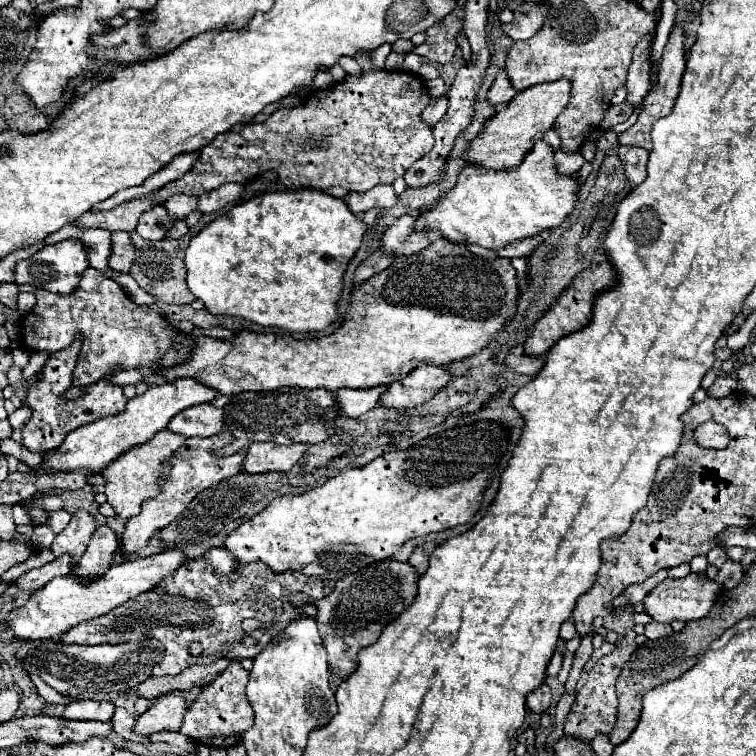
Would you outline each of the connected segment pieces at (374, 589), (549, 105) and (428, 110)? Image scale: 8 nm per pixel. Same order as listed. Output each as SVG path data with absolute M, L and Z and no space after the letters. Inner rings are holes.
M376 562L366 568L360 568L354 574L344 576L336 582L336 588L330 596L316 600L316 622L324 646L328 650L328 670L330 670L330 688L336 690L340 682L348 678L358 666L358 650L370 646L378 640L384 626L404 612L416 596L416 582L420 574L408 562Z
M558 80L548 84L538 84L518 92L498 114L488 118L478 132L478 136L470 142L468 150L464 152L462 160L470 166L482 166L490 170L504 170L520 164L524 154L542 140L544 132L550 130L558 118L558 114L566 108L570 96L570 82Z
M442 96L442 98L438 98L438 100L430 100L430 104L424 108L424 112L422 112L422 120L424 120L424 124L428 124L428 126L434 126L444 114L446 114L446 106L448 106L448 100Z

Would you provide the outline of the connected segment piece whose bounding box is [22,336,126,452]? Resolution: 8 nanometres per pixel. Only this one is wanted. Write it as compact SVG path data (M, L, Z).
M76 336L76 340L68 348L54 352L44 364L42 379L36 380L32 384L32 388L28 390L26 404L32 408L34 416L22 428L22 444L30 452L46 452L46 450L58 448L70 430L90 424L98 418L118 414L126 406L126 398L122 394L122 388L108 382L110 374L106 378L102 378L100 382L96 382L94 386L88 386L86 396L78 398L76 402L62 402L62 394L72 386L72 372L74 372L74 364L76 364L80 346L82 346L82 336Z

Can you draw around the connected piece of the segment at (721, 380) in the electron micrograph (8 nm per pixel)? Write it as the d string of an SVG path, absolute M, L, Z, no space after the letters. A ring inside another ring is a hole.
M719 376L716 382L708 388L708 396L710 398L724 398L730 392L734 392L738 388L738 379L735 376Z

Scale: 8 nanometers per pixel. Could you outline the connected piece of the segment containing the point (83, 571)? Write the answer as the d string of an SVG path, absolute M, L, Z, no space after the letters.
M98 526L88 542L84 556L80 558L74 576L78 578L96 578L104 574L116 556L118 536L110 526Z

